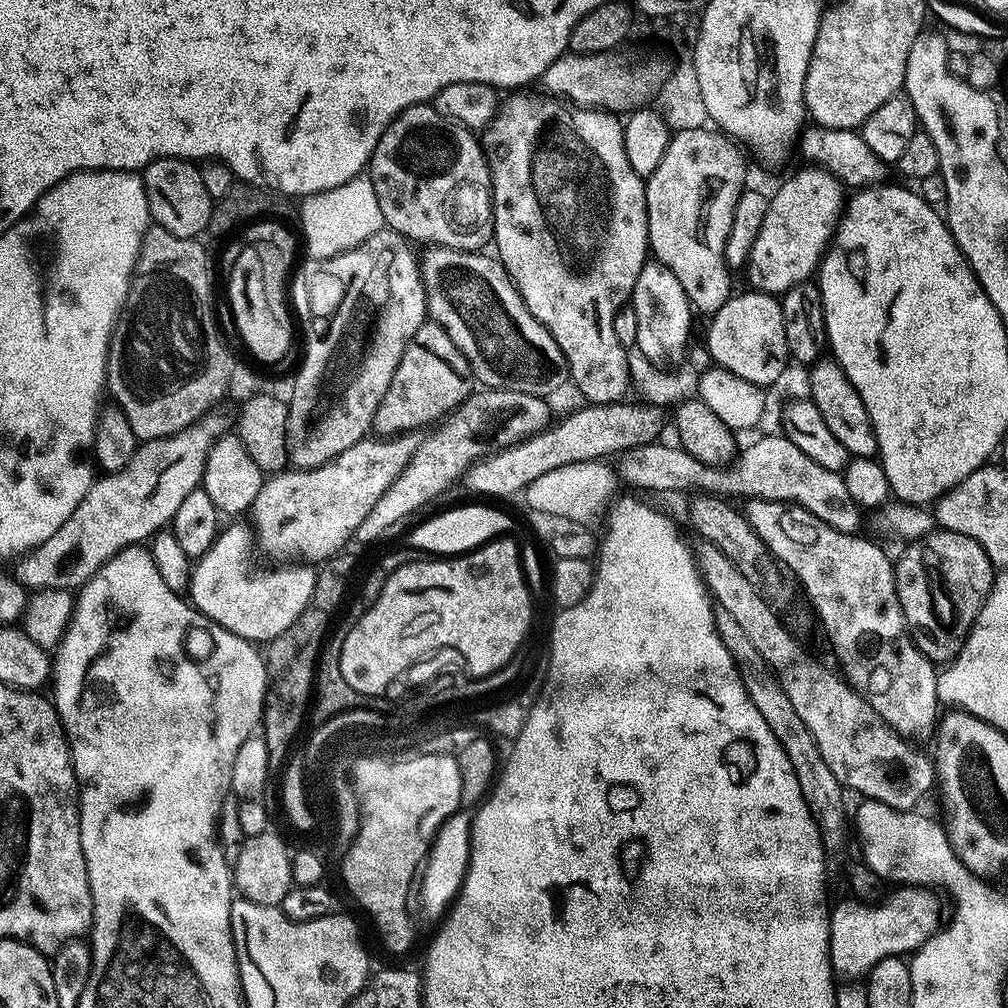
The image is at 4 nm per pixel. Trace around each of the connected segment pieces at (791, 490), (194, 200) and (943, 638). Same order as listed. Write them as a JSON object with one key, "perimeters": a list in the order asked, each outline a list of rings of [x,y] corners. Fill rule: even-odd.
{"perimeters":[[[[782,434],[764,436],[761,440],[754,441],[745,452],[743,449],[739,464],[740,480],[751,493],[751,497],[777,502],[790,501],[793,505],[805,508],[815,516],[824,514],[830,518],[832,512],[828,508],[824,510],[824,506],[828,506],[826,500],[834,500],[834,496],[836,496],[834,488],[838,488],[838,492],[842,492],[844,478],[841,473],[818,466],[818,462],[814,462],[809,456],[802,454],[802,450],[798,450],[798,446],[794,446],[794,442],[790,442]],[[822,492],[826,492],[826,498],[820,498],[820,496],[824,496]]],[[[161,156],[143,169],[142,179],[148,195],[148,211],[155,223],[175,236],[199,237],[207,229],[214,198],[202,182],[199,167],[191,159]]],[[[933,530],[921,540],[915,540],[900,556],[895,557],[896,593],[904,623],[908,625],[908,634],[927,660],[933,665],[947,666],[955,660],[966,642],[972,624],[978,618],[980,608],[992,589],[994,565],[984,547],[966,534]]]]}

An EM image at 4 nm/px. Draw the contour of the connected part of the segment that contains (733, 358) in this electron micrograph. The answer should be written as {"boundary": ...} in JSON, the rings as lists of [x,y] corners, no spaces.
{"boundary":[[[747,290],[739,296],[728,297],[717,312],[711,317],[712,325],[708,328],[708,352],[713,356],[719,367],[730,370],[730,374],[738,374],[738,378],[746,378],[746,382],[769,386],[784,372],[784,367],[790,364],[786,330],[782,322],[782,306],[775,295],[759,290]]]}

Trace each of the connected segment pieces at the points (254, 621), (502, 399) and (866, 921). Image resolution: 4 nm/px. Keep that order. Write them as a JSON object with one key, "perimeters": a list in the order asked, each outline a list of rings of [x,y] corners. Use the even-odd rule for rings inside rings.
{"perimeters":[[[[240,524],[227,528],[217,535],[212,549],[195,561],[190,585],[191,603],[213,625],[221,624],[232,636],[241,636],[249,642],[273,640],[310,602],[316,572],[308,566],[280,566],[277,572],[252,572],[253,533]]],[[[480,390],[469,396],[435,429],[437,432],[433,436],[428,436],[421,444],[419,441],[415,445],[406,467],[384,491],[382,498],[374,502],[374,510],[366,514],[362,526],[358,526],[355,539],[364,544],[378,539],[383,532],[390,531],[399,520],[406,519],[411,512],[418,511],[423,504],[428,504],[435,496],[442,495],[459,476],[461,479],[474,464],[485,459],[489,451],[487,448],[492,444],[492,419],[496,419],[496,440],[500,446],[521,444],[544,431],[549,427],[548,419],[552,416],[552,408],[548,403],[542,396],[503,390]]],[[[904,886],[901,889],[882,904],[869,906],[864,902],[851,902],[831,909],[828,922],[830,952],[837,973],[860,971],[862,974],[887,956],[903,957],[915,953],[941,927],[940,904],[931,887]]]]}

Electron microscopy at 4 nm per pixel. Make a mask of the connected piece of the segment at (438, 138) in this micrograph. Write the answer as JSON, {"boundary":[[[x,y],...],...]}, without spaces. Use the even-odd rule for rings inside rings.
{"boundary":[[[416,104],[412,108],[405,108],[399,116],[393,119],[392,123],[380,136],[376,143],[376,149],[372,152],[370,161],[370,179],[374,186],[374,194],[378,194],[378,206],[382,206],[385,225],[393,232],[399,232],[401,236],[409,241],[421,240],[424,246],[439,246],[441,248],[456,248],[459,252],[479,252],[489,247],[494,236],[492,227],[492,169],[488,167],[488,158],[479,139],[476,140],[469,129],[461,124],[455,124],[442,114],[436,112],[435,107],[428,104]]]}

